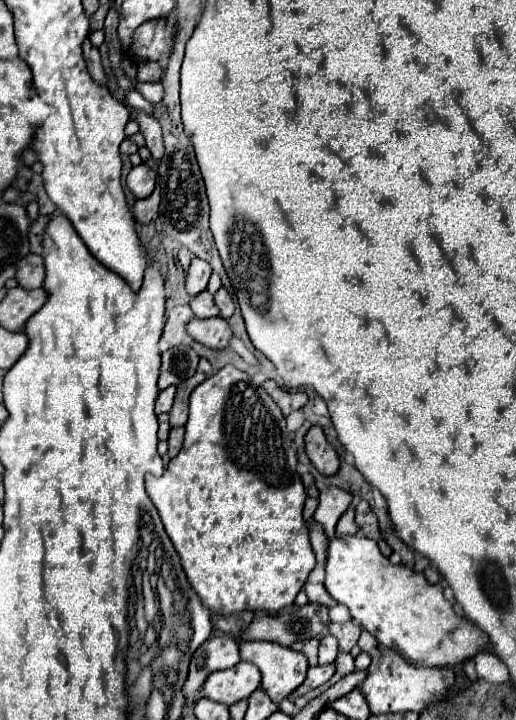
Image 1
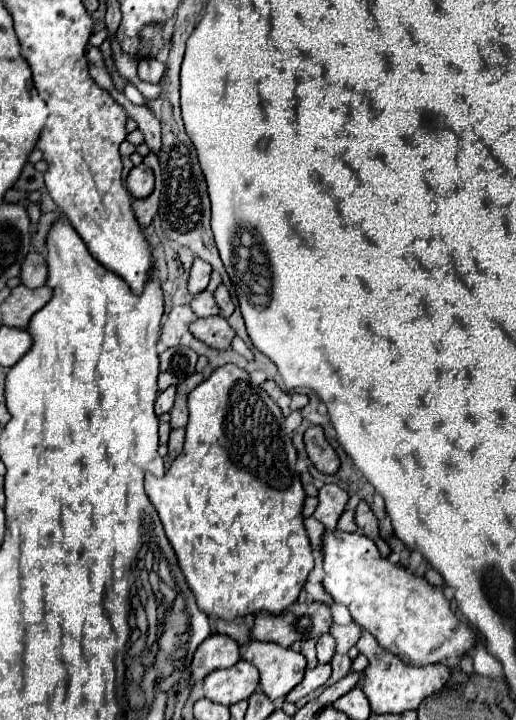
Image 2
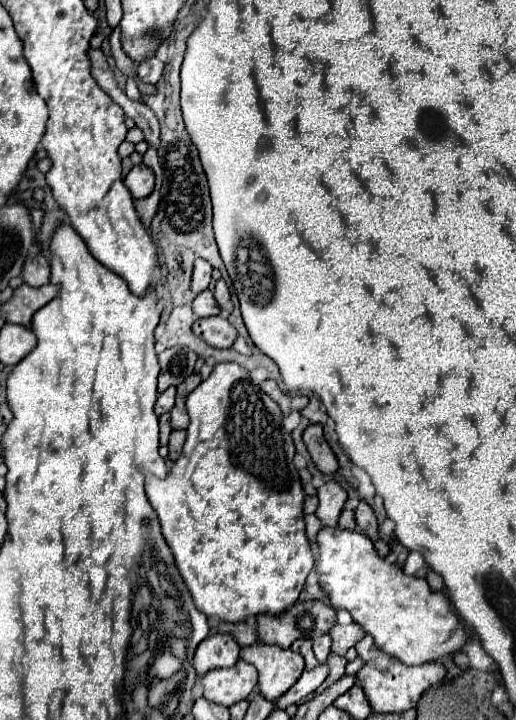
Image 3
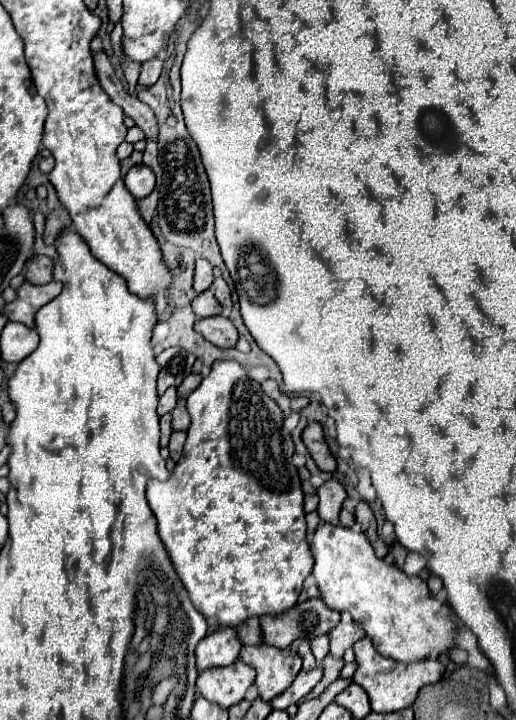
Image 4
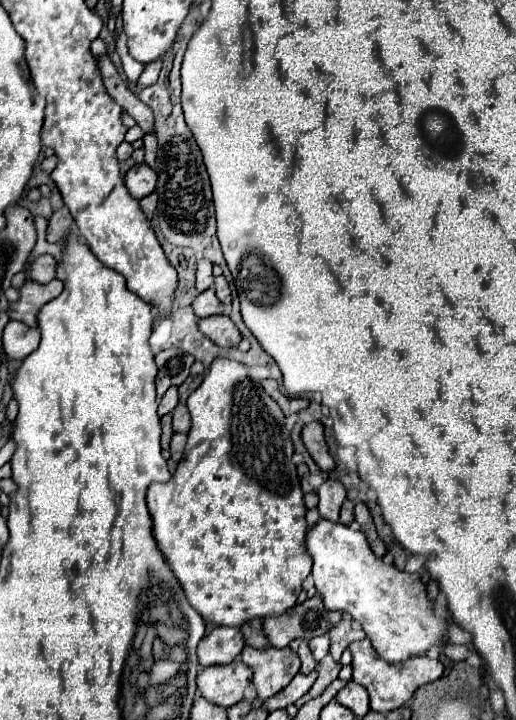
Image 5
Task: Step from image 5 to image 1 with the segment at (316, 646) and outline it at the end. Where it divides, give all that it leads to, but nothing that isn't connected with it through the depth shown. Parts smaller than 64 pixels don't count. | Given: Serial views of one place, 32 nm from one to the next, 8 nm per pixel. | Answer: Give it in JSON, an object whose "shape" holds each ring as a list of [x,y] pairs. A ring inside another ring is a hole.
{"shape":[[[334,636],[320,638],[320,664],[332,664],[338,656],[338,644]]]}

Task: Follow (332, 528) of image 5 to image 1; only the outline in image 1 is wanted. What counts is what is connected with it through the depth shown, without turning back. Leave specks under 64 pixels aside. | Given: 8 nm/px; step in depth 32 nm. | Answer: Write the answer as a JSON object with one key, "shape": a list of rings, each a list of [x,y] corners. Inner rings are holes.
{"shape":[[[360,534],[336,536],[330,540],[324,584],[330,596],[338,604],[344,604],[352,618],[360,620],[380,644],[394,648],[414,666],[450,668],[490,648],[490,640],[480,628],[464,616],[458,618],[440,584],[428,582],[426,586],[426,576],[422,572],[414,572],[404,564],[392,564],[382,556],[374,540]]]}

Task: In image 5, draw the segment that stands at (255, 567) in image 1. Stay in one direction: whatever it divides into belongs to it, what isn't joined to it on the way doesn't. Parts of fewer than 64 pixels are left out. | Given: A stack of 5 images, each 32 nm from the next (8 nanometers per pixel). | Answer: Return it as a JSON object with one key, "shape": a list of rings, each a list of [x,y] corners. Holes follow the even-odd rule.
{"shape":[[[216,358],[208,370],[208,376],[204,376],[202,384],[190,394],[188,398],[188,410],[192,416],[192,428],[188,432],[188,442],[184,450],[184,460],[178,464],[172,478],[164,484],[152,482],[146,492],[146,502],[154,520],[154,536],[158,540],[158,546],[162,554],[166,556],[168,564],[172,566],[172,572],[176,574],[178,582],[182,584],[188,602],[194,606],[194,610],[206,620],[214,622],[216,626],[242,626],[250,618],[264,618],[264,616],[280,616],[286,610],[290,610],[298,594],[302,592],[302,582],[312,570],[312,558],[306,552],[306,508],[304,508],[304,494],[300,490],[300,480],[296,474],[296,466],[292,462],[294,446],[290,442],[290,432],[284,426],[284,414],[278,408],[278,404],[264,392],[260,382],[254,382],[248,376],[248,368],[236,360],[228,358]]]}

